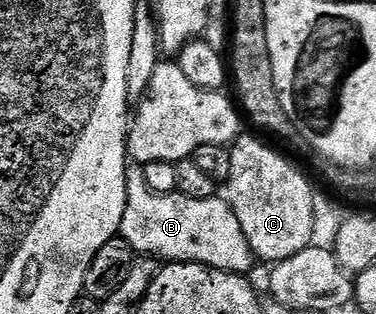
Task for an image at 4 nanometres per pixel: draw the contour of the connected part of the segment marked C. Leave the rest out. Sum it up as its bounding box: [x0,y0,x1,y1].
[226,134,316,264]

